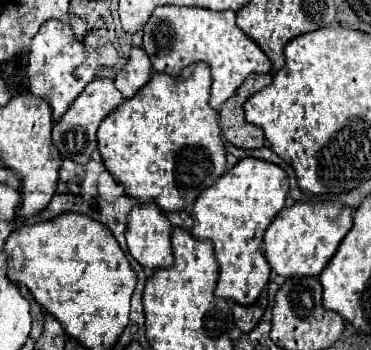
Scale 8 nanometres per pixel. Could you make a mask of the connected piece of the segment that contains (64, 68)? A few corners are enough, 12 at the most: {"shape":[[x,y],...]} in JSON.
{"shape":[[68,23],[34,35],[30,93],[58,121],[98,69],[114,67],[112,43],[88,51]]}

